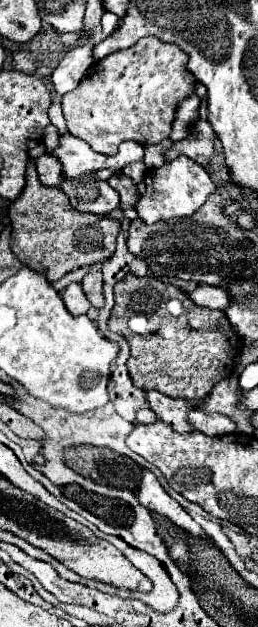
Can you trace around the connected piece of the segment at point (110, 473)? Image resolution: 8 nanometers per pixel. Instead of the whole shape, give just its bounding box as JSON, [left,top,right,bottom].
[63,446,143,490]

